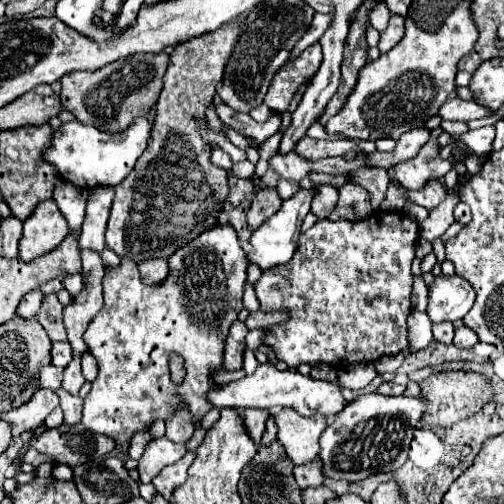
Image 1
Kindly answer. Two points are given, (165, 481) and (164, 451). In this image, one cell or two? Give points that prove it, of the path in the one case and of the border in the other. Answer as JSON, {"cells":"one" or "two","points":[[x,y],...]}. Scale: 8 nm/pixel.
{"cells":"two","points":[[152,483],[154,476],[157,476],[158,472],[161,472],[170,464],[176,463],[188,451]]}

